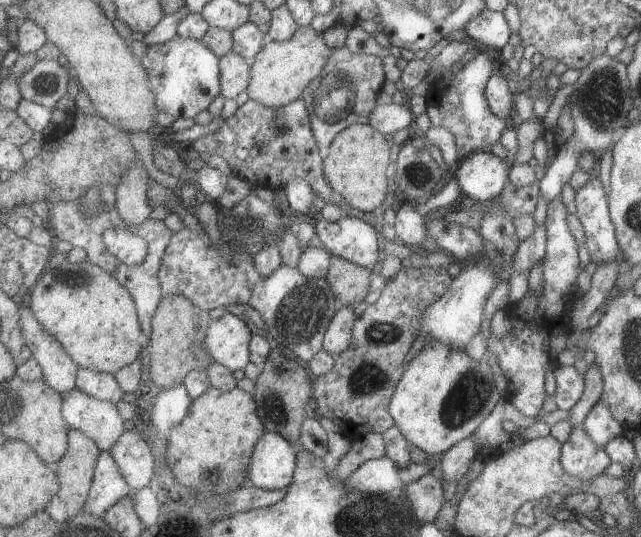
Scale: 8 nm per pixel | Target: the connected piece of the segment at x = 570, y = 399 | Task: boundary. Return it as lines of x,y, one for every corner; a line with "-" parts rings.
560,365
555,372
557,389
555,401
560,410
570,411
583,395
585,389
585,376
580,374
574,365

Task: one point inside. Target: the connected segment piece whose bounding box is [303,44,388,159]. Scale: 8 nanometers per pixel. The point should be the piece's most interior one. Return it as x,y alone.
347,93

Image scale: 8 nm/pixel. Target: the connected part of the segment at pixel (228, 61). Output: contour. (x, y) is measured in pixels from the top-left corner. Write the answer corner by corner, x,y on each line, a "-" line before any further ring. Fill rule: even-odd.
236,51
221,57
223,70
223,96
236,99
242,92
249,90
253,81
253,65

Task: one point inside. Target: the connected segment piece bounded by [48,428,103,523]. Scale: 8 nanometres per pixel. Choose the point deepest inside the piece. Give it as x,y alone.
77,470

